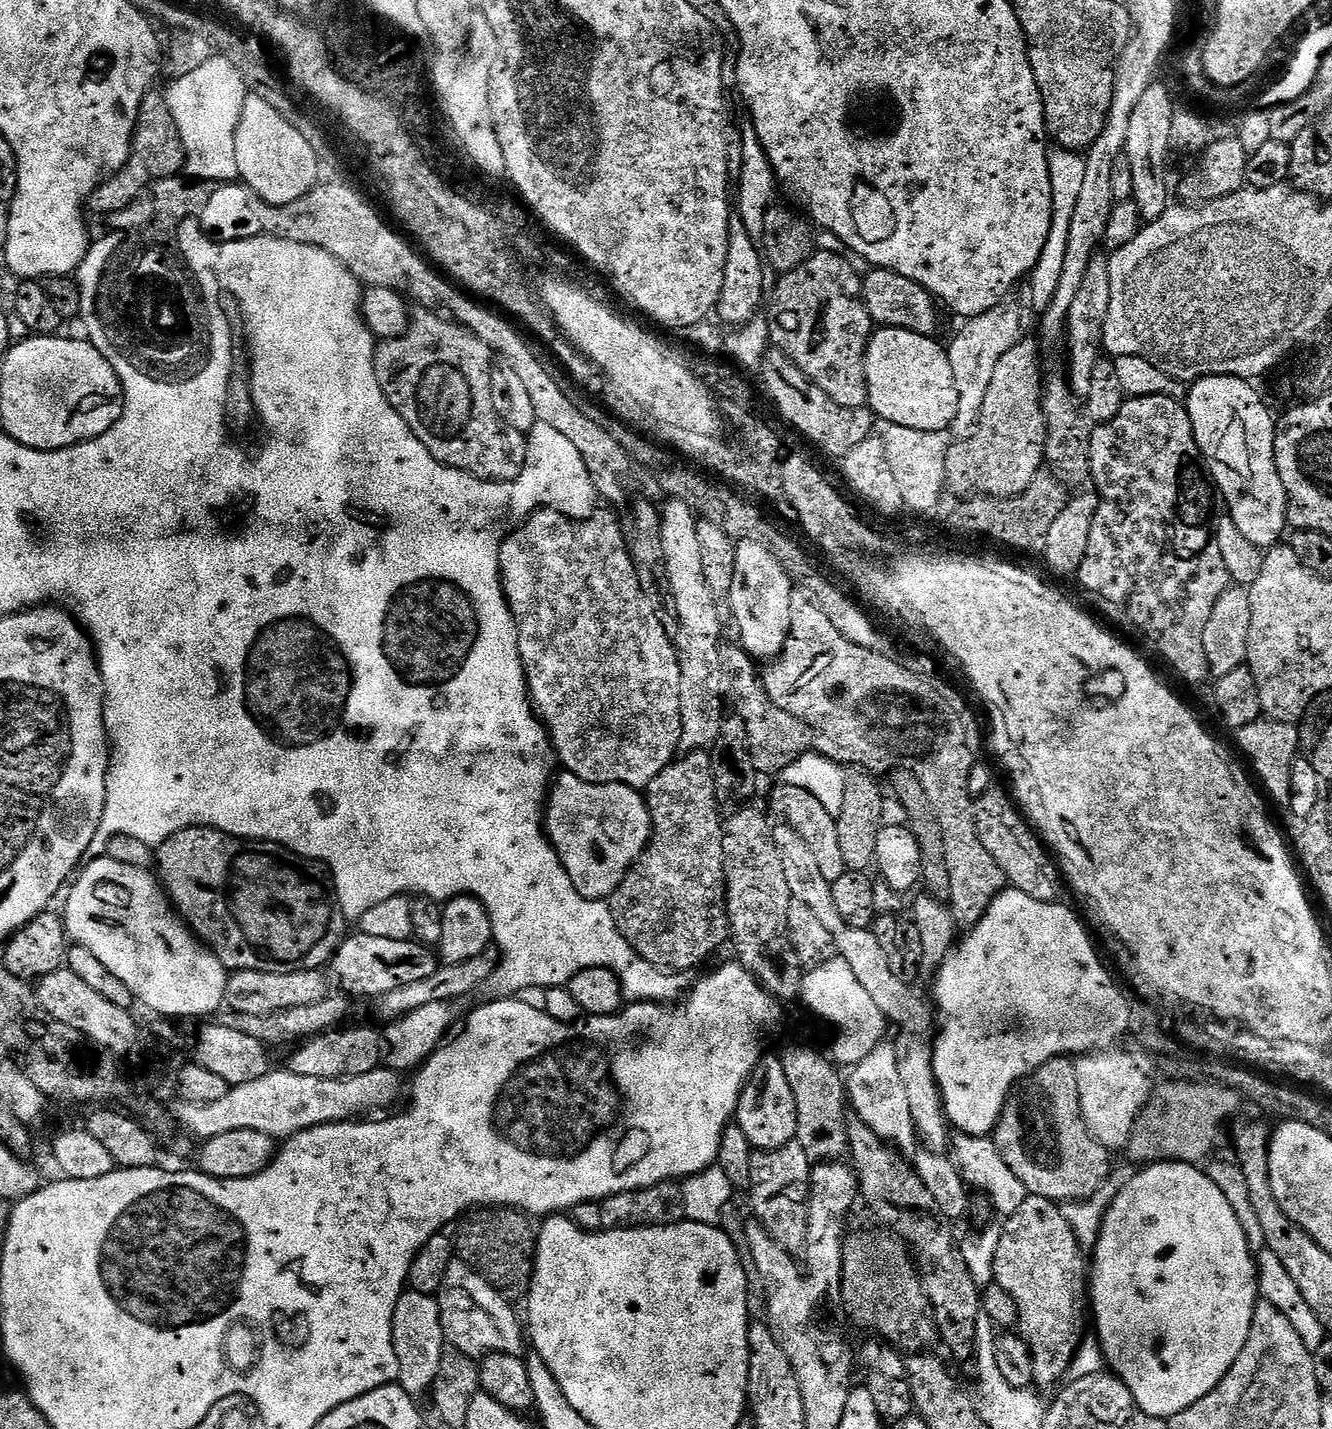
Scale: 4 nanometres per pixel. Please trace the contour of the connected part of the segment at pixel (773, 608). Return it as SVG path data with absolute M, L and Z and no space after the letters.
M741 540L736 544L734 586L730 586L728 606L730 617L736 623L736 632L740 635L739 647L753 660L771 661L789 643L794 619L792 592L794 585L791 578L782 570L778 558L766 550L766 546L758 546L758 542L749 540Z

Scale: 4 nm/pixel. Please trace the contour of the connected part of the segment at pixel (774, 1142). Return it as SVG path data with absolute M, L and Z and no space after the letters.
M765 1055L744 1081L734 1122L740 1127L742 1134L746 1134L753 1149L761 1152L778 1150L795 1141L798 1130L798 1106L794 1102L794 1090L790 1090L790 1082L786 1082L784 1065L777 1057L775 1060L774 1057Z

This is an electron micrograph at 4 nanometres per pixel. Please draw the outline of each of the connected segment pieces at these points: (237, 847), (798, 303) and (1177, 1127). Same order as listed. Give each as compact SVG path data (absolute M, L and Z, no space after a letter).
M187 828L162 842L154 852L154 872L168 899L181 920L188 925L197 940L220 959L229 973L242 970L258 970L266 974L294 974L298 970L320 970L331 961L336 947L346 935L346 917L336 903L332 877L323 864L315 860L307 860L305 856L297 856L280 844L272 844L269 840L243 840L240 836L231 836L219 832L217 828Z
M813 251L812 256L802 266L783 273L779 277L776 289L771 289L766 300L766 319L771 343L788 356L790 362L806 374L814 386L826 390L838 406L863 408L868 403L868 383L864 369L864 355L868 349L874 325L864 305L864 296L860 293L861 273L852 269L848 260L843 260L836 252Z
M1184 1081L1159 1083L1149 1096L1132 1128L1126 1155L1136 1166L1177 1163L1193 1166L1210 1155L1220 1126L1243 1106L1239 1092L1230 1088Z

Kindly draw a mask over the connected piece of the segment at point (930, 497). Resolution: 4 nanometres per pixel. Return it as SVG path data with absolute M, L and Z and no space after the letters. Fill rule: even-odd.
M887 425L883 429L882 439L886 446L886 459L890 470L902 490L905 509L916 512L928 512L940 504L940 495L945 495L946 454L950 447L949 433L910 430L910 426Z

